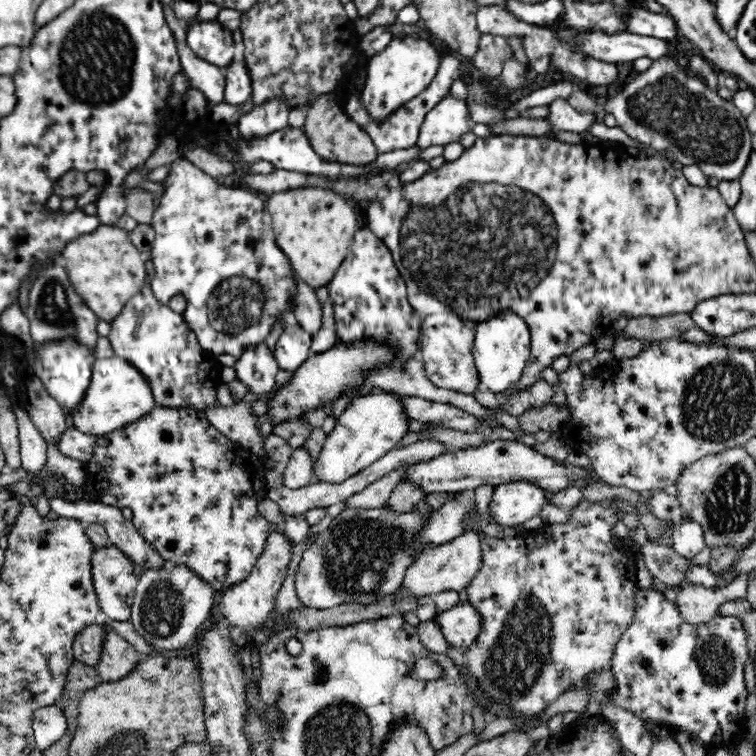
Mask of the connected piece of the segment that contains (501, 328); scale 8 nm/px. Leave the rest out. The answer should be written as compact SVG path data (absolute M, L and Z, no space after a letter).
M502 310L477 322L472 354L479 374L478 390L493 392L494 396L509 392L531 360L531 334L526 320L512 310Z

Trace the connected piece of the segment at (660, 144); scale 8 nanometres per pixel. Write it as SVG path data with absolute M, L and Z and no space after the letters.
M671 55L654 61L651 68L640 74L627 75L624 90L614 90L609 99L604 104L606 113L615 116L617 126L630 138L655 150L672 150L676 161L686 166L698 165L707 178L738 180L748 165L752 147L747 118L732 101L720 98L700 77L694 77L686 67L680 67Z

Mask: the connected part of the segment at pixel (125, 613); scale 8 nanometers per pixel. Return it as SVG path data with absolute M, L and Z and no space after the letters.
M113 544L108 547L94 546L91 561L93 586L102 612L108 618L118 622L130 621L132 601L134 600L139 580L134 572L133 561Z

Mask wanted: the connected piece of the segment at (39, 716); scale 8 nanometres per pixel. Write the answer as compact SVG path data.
M60 704L43 706L36 710L32 728L34 729L37 749L45 751L54 742L60 740L67 731L68 719L64 716Z

